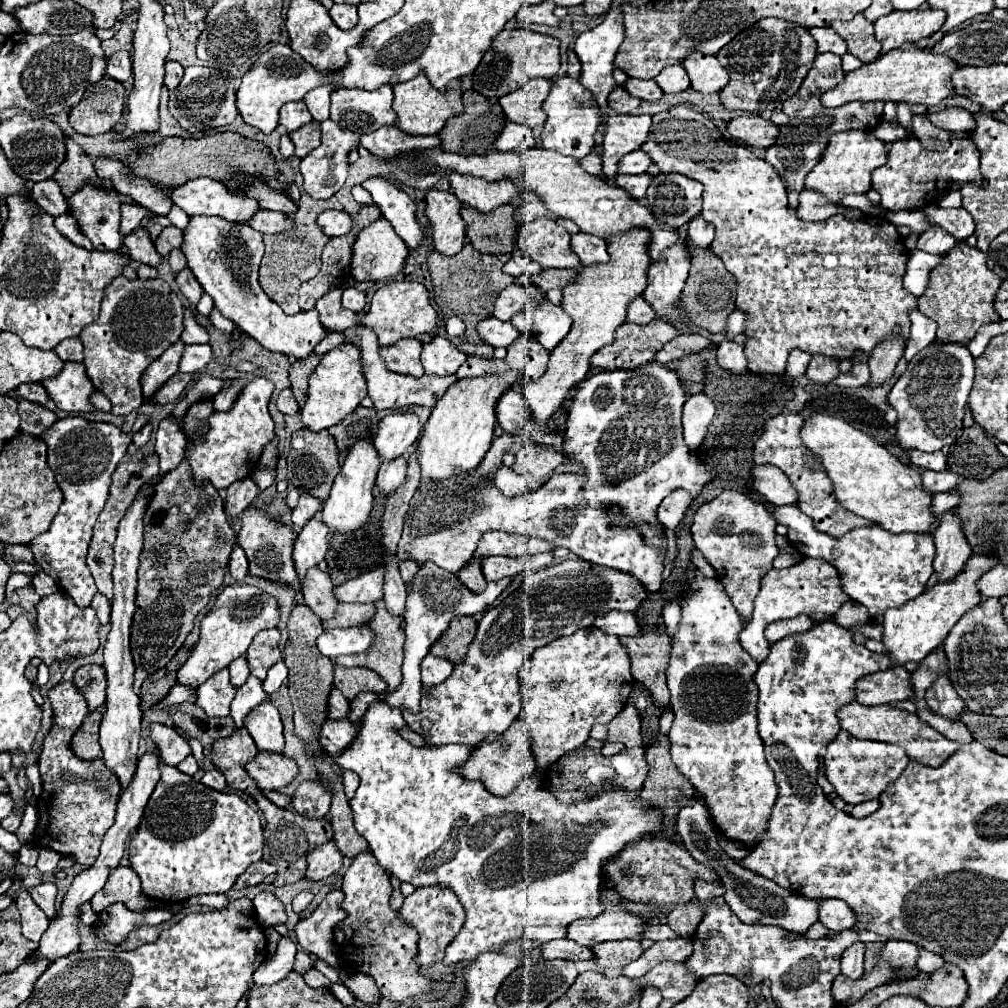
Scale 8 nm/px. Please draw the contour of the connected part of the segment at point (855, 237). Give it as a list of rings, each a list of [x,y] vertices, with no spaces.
[[[655,114],[653,116],[653,126],[651,126],[651,132],[649,132],[649,140],[645,142],[645,146],[641,150],[651,154],[653,162],[659,166],[661,172],[679,172],[679,174],[683,174],[687,178],[693,178],[693,180],[701,182],[704,186],[701,216],[707,222],[711,222],[715,226],[715,232],[717,232],[715,240],[711,244],[711,250],[723,260],[725,268],[735,276],[735,280],[737,280],[737,310],[747,314],[747,322],[745,322],[743,334],[747,336],[745,354],[749,358],[749,370],[751,372],[783,374],[787,356],[795,348],[799,348],[803,352],[809,352],[809,354],[823,354],[823,356],[829,356],[829,358],[835,358],[835,360],[849,360],[849,358],[853,358],[853,354],[857,350],[871,352],[875,346],[879,346],[881,342],[885,342],[887,338],[891,338],[895,334],[901,336],[905,342],[909,340],[909,326],[911,326],[909,310],[917,308],[917,298],[911,296],[911,292],[907,292],[905,286],[903,286],[903,274],[905,274],[905,268],[907,268],[909,254],[907,254],[907,250],[903,246],[901,234],[897,232],[897,228],[891,222],[887,222],[887,218],[883,218],[883,216],[865,216],[865,218],[857,218],[857,220],[847,220],[843,214],[835,214],[835,216],[831,216],[825,222],[805,222],[805,220],[799,220],[797,212],[793,208],[789,208],[787,188],[785,188],[783,180],[779,178],[779,174],[775,172],[775,168],[771,164],[767,164],[763,158],[755,156],[745,146],[737,146],[737,152],[735,152],[735,146],[731,142],[727,142],[719,134],[719,130],[711,130],[711,128],[705,130],[703,128],[703,132],[701,132],[697,126],[687,124],[681,130],[679,128],[675,128],[675,130],[671,128],[671,132],[667,132],[667,130],[663,132],[663,114]]]

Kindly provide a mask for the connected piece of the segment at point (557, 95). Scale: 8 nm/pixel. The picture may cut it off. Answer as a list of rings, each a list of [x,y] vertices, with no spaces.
[[[569,76],[557,78],[551,86],[547,100],[543,102],[543,110],[547,112],[547,122],[541,132],[541,148],[557,150],[565,156],[573,156],[577,162],[583,160],[595,144],[593,136],[599,126],[599,108],[595,106],[597,104],[593,102],[591,94],[583,86],[579,86],[575,78]]]

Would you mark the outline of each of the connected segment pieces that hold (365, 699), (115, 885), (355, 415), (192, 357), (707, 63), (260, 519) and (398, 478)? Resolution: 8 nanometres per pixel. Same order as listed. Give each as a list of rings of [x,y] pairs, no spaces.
[[[363,692],[363,694],[357,694],[355,700],[351,700],[351,714],[347,714],[347,718],[355,724],[359,724],[359,720],[363,718],[363,714],[367,712],[369,704],[371,702],[377,702],[379,696],[375,692]]]
[[[117,866],[109,872],[109,880],[91,898],[91,908],[95,914],[105,912],[111,904],[123,902],[129,910],[151,910],[151,908],[167,908],[173,914],[183,912],[183,906],[173,904],[172,906],[157,906],[151,898],[141,894],[141,882],[139,876],[133,872],[133,868],[127,866]]]
[[[359,406],[343,422],[331,426],[329,434],[335,438],[341,454],[345,454],[357,440],[373,438],[375,430],[377,430],[377,410]]]
[[[193,344],[185,346],[181,360],[179,360],[179,372],[201,372],[211,362],[211,346],[209,344]]]
[[[693,52],[683,62],[683,66],[691,78],[691,88],[697,92],[703,92],[703,94],[721,92],[729,82],[729,72],[719,64],[715,56]]]
[[[249,506],[241,516],[241,530],[237,534],[237,542],[245,550],[245,556],[249,560],[249,574],[271,582],[293,586],[297,582],[293,556],[291,556],[295,538],[297,534],[293,534],[289,526],[283,526],[281,522],[265,516],[261,510],[255,510],[253,506]]]
[[[403,456],[395,458],[395,462],[383,462],[377,474],[377,488],[383,494],[391,494],[395,488],[403,484],[405,472],[407,472],[407,460]]]

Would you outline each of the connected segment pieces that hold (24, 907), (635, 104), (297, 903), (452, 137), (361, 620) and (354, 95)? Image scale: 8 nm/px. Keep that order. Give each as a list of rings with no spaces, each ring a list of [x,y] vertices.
[[[21,890],[17,894],[17,906],[21,910],[21,926],[23,926],[23,936],[33,940],[33,942],[39,942],[41,934],[47,930],[49,926],[49,918],[47,914],[43,914],[43,910],[29,898],[29,892],[27,890]]]
[[[615,86],[609,94],[609,106],[617,112],[617,114],[633,114],[639,108],[641,100],[633,98],[625,88]]]
[[[299,892],[295,898],[293,898],[293,911],[303,912],[313,900],[313,894],[311,892]]]
[[[467,90],[463,92],[463,112],[459,116],[453,116],[445,122],[443,130],[439,132],[441,138],[441,150],[445,152],[457,152],[463,156],[471,156],[471,154],[487,154],[493,150],[493,144],[497,140],[497,136],[501,134],[507,118],[503,114],[503,110],[499,108],[499,104],[489,102],[487,98],[483,98],[481,94]]]
[[[339,604],[335,610],[335,618],[331,622],[321,622],[323,628],[351,628],[361,626],[371,620],[375,614],[373,604]]]
[[[385,84],[379,90],[337,88],[331,92],[331,120],[343,130],[371,134],[381,126],[395,124],[393,90]]]

